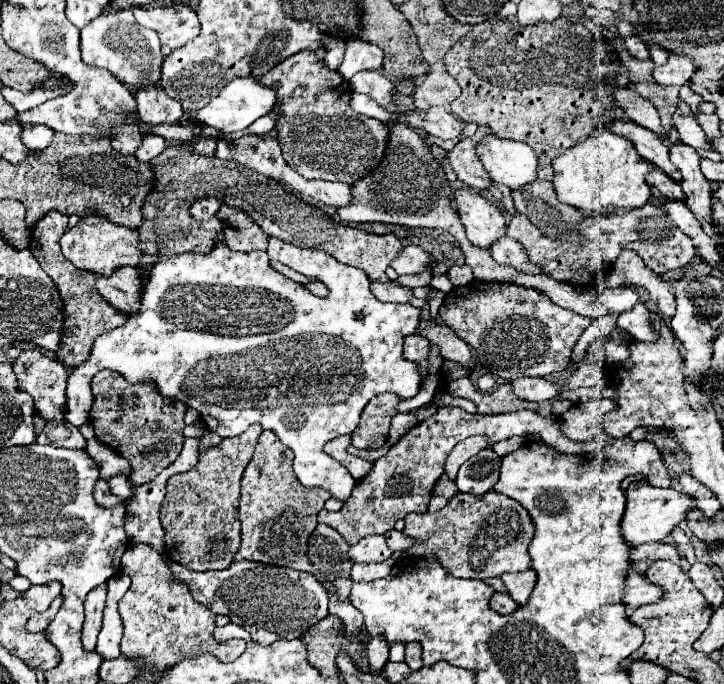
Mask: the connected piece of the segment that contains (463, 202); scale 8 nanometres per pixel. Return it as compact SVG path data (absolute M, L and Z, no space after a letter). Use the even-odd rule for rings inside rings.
M472 189L454 191L456 211L466 227L466 237L480 249L490 249L494 241L506 235L504 215Z

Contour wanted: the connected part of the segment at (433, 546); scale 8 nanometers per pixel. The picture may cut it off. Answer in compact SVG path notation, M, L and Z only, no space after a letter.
M488 491L480 497L456 493L448 501L448 507L436 513L408 513L404 521L404 533L422 541L406 553L412 557L432 553L454 577L490 579L500 577L502 573L518 573L532 567L528 545L534 537L534 523L518 501L502 493Z

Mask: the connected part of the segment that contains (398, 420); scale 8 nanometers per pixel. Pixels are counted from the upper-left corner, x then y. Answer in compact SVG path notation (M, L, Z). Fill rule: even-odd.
M398 413L394 419L392 419L392 427L390 427L390 439L388 443L394 445L406 431L410 431L416 423L416 417L414 413Z

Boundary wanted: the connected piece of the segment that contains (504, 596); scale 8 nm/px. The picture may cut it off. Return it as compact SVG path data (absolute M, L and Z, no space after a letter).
M494 593L490 607L500 615L510 615L518 609L518 605L512 601L512 597L508 593Z

